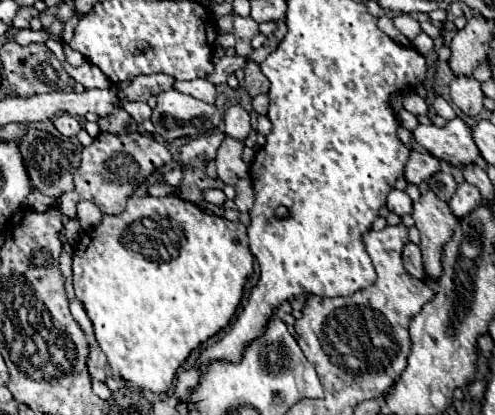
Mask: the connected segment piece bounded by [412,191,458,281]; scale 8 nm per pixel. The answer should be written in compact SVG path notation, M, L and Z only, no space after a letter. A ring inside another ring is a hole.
M432 191L424 193L412 209L412 217L422 235L420 249L426 277L436 281L442 275L442 249L446 241L452 237L452 227L448 225L448 219L454 219L454 227L458 225L458 219L450 213L448 203L438 199Z

